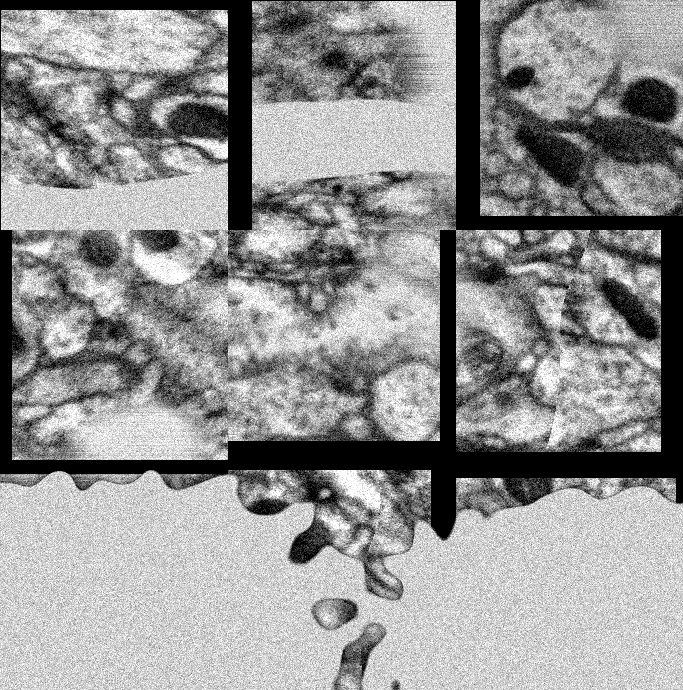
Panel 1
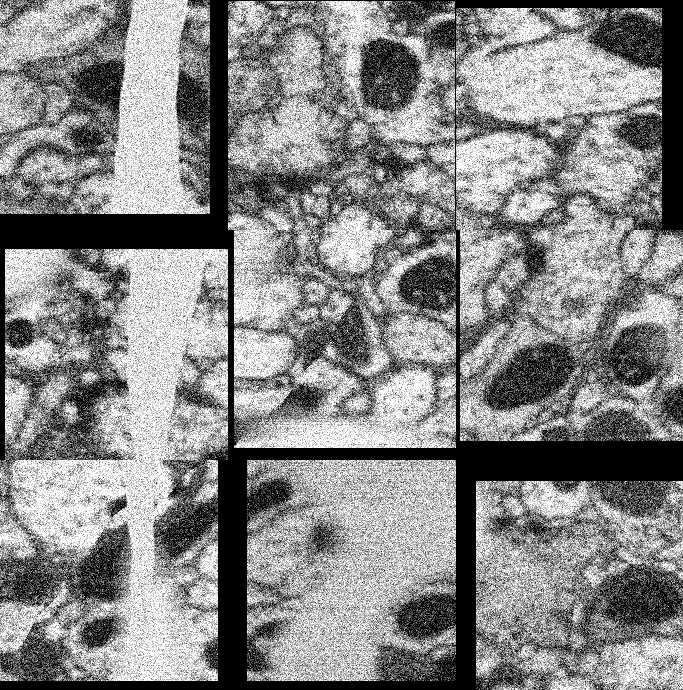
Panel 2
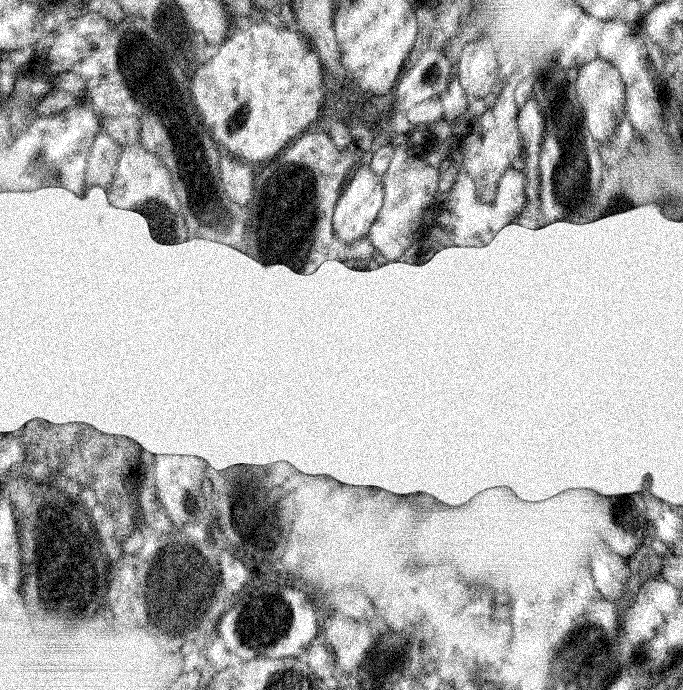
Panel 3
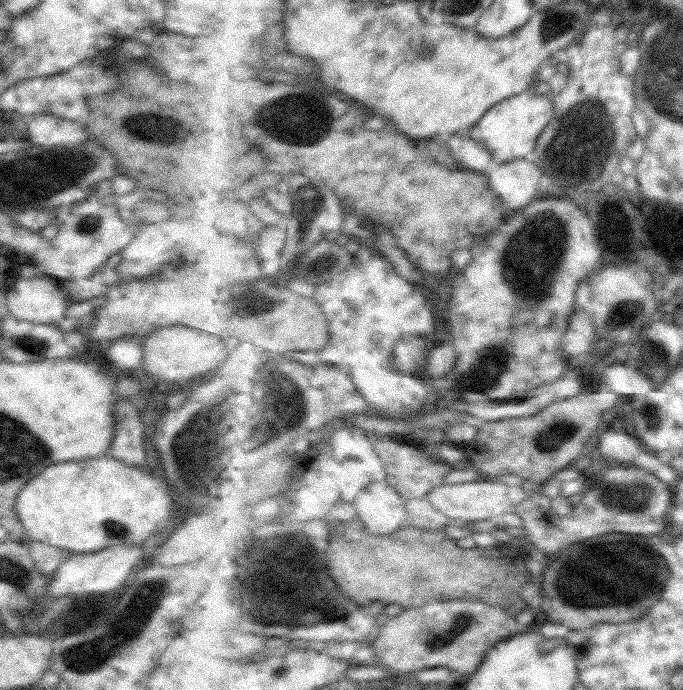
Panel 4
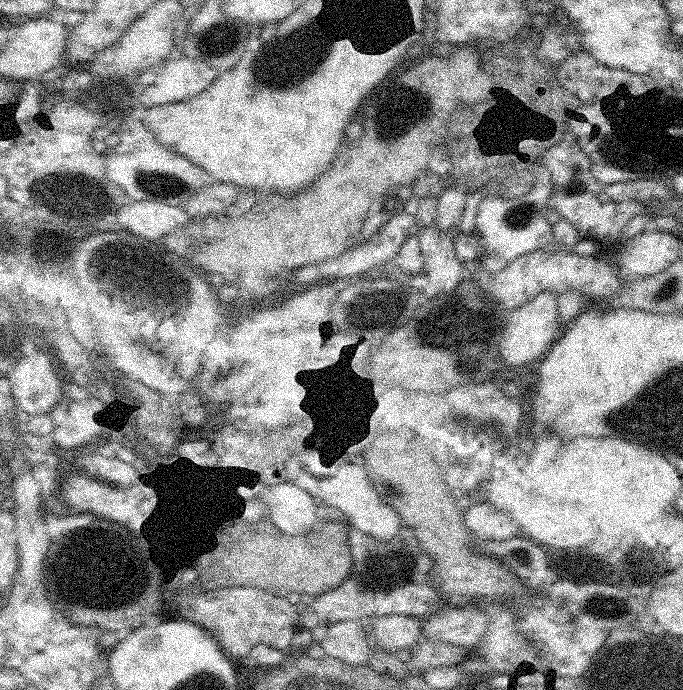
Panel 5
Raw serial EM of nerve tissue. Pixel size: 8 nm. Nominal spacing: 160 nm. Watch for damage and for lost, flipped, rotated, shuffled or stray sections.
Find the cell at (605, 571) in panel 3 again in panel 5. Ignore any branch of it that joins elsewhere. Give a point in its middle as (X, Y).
(172, 82)

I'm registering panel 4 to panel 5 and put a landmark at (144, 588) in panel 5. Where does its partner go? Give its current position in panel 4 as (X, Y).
(555, 594)

